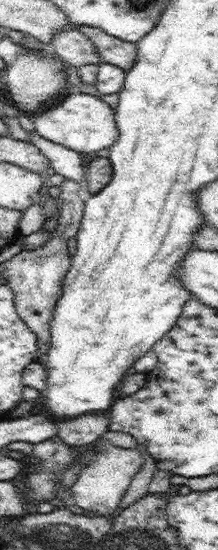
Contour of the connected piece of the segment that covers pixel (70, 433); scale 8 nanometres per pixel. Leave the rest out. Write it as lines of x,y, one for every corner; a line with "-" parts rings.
109,413
105,415
77,415
75,419
57,421
57,437
69,445
89,445
109,431

